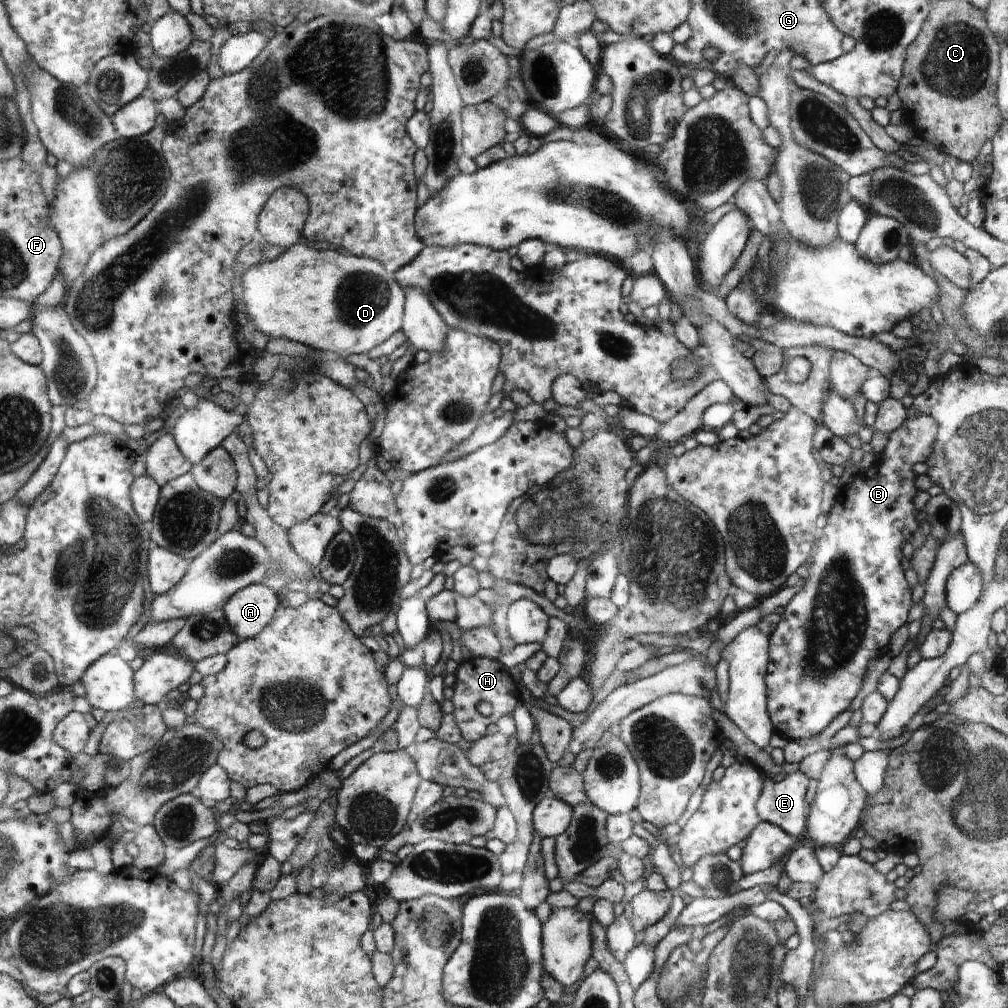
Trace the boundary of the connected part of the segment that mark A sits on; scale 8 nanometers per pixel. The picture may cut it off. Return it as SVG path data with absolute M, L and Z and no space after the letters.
M252 584L238 591L224 612L241 641L260 635L276 618L279 606L278 594L273 589L265 584Z

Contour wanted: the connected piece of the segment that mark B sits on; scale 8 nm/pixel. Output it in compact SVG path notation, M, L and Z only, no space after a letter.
M926 414L907 418L894 432L889 434L883 454L883 462L877 461L869 469L857 472L854 480L841 488L838 498L827 514L826 525L820 530L818 546L810 560L810 576L804 581L802 590L799 590L796 596L784 607L784 614L781 615L776 630L769 636L769 659L766 671L768 714L776 733L783 739L785 736L788 736L790 741L796 740L796 738L814 737L818 732L822 732L840 712L844 712L850 706L850 700L854 700L858 696L858 692L862 688L862 680L866 676L868 664L872 660L878 660L880 656L884 656L884 650L888 650L890 638L892 638L892 632L896 632L902 624L908 622L906 618L908 618L908 610L912 606L912 592L910 592L910 586L904 578L903 566L905 561L900 548L908 538L926 538L919 529L920 522L916 521L917 510L914 508L913 498L919 490L915 486L917 474L913 470L916 463L925 463L929 456L933 454L938 431L939 425L933 416Z

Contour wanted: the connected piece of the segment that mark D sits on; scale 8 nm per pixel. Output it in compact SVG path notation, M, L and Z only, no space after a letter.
M304 243L293 244L269 262L256 264L242 276L243 300L250 325L256 333L300 342L318 350L330 350L342 359L352 354L367 354L386 342L402 326L404 292L392 274L371 258L340 254L336 250L315 250Z

